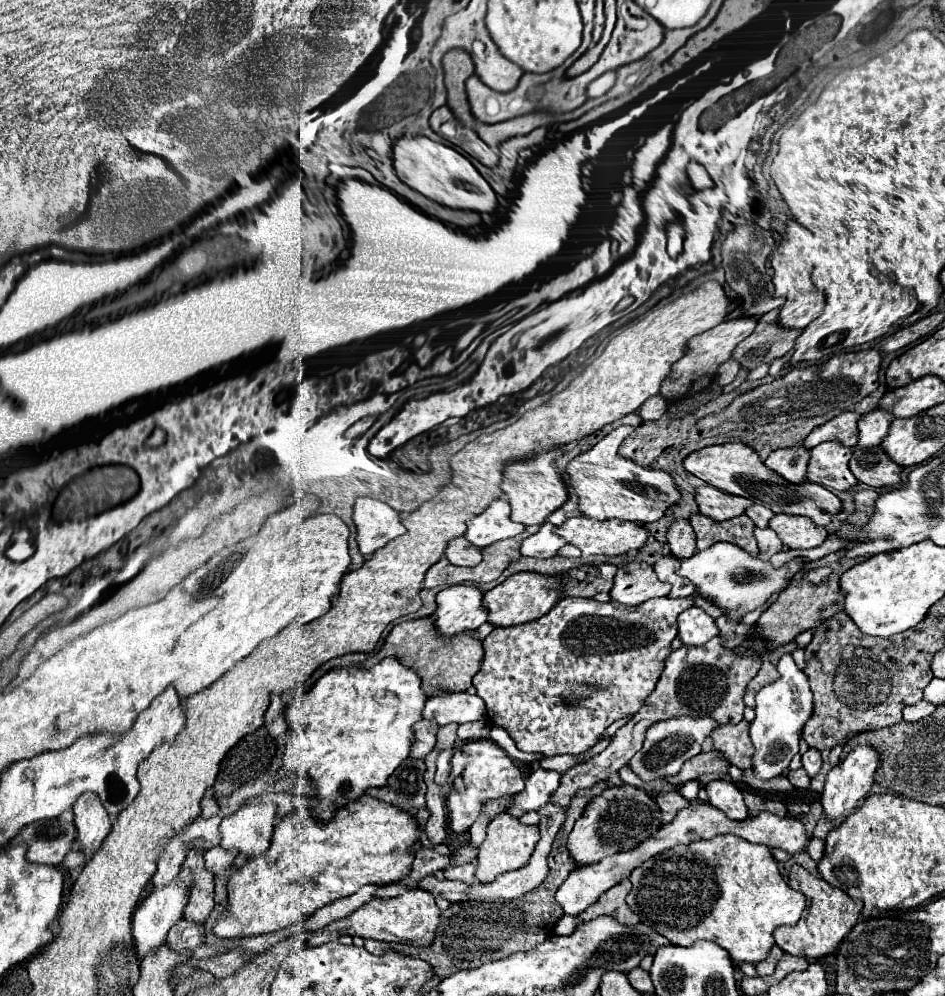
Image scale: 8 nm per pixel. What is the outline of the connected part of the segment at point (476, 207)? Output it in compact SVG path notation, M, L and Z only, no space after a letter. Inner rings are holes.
M401 136L393 146L393 166L407 186L443 206L473 212L493 212L497 206L495 192L477 168L463 154L441 142L433 142L425 136ZM461 184L471 184L475 190L467 190Z

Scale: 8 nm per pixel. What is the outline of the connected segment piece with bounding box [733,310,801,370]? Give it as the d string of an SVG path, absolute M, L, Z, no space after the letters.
M771 310L759 318L757 328L735 350L733 358L747 370L773 362L793 350L801 330L789 330L779 324L779 310Z

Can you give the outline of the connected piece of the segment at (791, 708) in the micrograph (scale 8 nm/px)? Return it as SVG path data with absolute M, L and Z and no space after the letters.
M785 654L779 660L777 670L781 678L777 682L763 686L757 694L757 716L751 722L749 730L751 742L755 746L753 770L763 780L779 776L789 766L791 758L799 752L801 728L813 716L813 690L809 688L809 678L805 678L805 672L795 664L793 656Z

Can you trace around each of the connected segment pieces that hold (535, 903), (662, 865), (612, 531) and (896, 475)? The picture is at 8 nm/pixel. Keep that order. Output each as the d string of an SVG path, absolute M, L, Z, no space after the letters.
M603 780L601 784L595 784L593 788L585 788L573 796L573 800L567 808L567 820L565 820L561 832L557 834L557 840L553 842L553 848L549 854L549 868L551 868L549 876L533 892L527 892L525 896L521 896L517 900L485 900L485 902L483 900L475 900L475 902L465 900L465 904L451 904L441 914L441 922L437 926L433 944L429 944L425 948L417 948L417 946L409 946L409 944L385 946L385 942L377 942L377 940L365 940L365 948L373 954L381 954L385 948L393 948L393 950L397 948L403 954L419 956L421 960L425 960L433 966L437 978L447 978L463 968L477 968L481 964L501 960L515 952L527 952L527 950L533 950L537 944L543 944L547 940L547 936L551 934L551 930L555 928L557 920L563 916L561 906L555 902L555 892L561 886L561 882L575 870L573 860L565 848L567 836L569 836L575 820L583 814L583 808L589 804L589 800L595 798L597 794L601 794L605 788L607 788L607 780Z
M735 834L715 836L711 840L695 840L689 846L665 850L637 866L631 874L631 882L633 888L627 896L627 904L645 926L663 934L677 946L691 946L693 940L713 940L731 954L735 964L757 964L765 960L773 946L773 930L785 924L795 924L805 908L805 896L801 896L797 890L791 890L783 880L771 848L751 844Z
M575 516L575 518L569 518L565 524L561 526L555 526L555 532L557 536L565 538L567 544L571 546L577 546L583 556L619 556L619 554L627 554L631 550L639 550L645 540L647 540L647 530L637 526L635 522L621 522L621 520L603 520L603 522L597 522L597 520L589 520L585 516Z
M881 446L853 448L849 468L859 482L873 488L895 488L901 484L901 466L895 464Z

